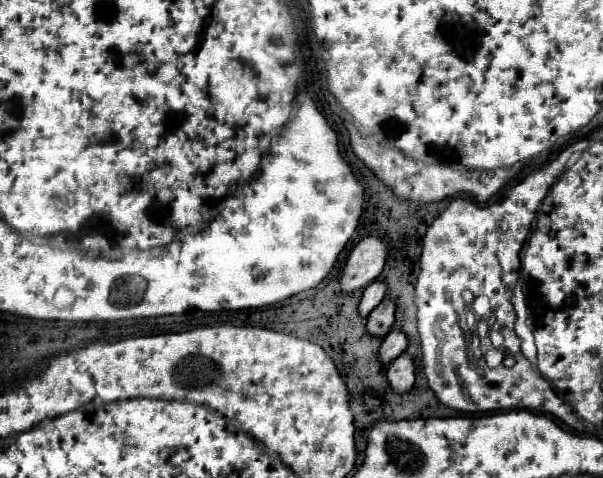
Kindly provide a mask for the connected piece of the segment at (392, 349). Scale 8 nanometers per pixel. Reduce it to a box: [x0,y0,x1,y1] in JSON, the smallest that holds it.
[380,329,408,365]

